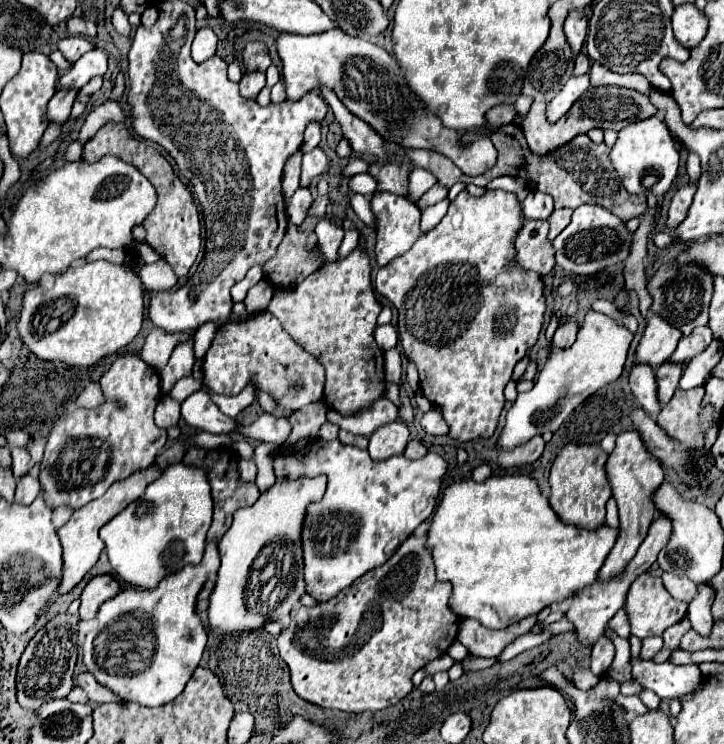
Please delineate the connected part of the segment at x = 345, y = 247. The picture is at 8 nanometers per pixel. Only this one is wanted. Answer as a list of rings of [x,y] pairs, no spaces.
[[[345,231],[345,237],[339,245],[339,259],[345,259],[359,243],[359,233],[357,231]]]

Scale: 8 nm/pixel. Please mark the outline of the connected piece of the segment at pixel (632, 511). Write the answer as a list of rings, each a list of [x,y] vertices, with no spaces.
[[[623,431],[617,435],[617,445],[605,463],[605,471],[607,471],[609,485],[613,489],[613,497],[619,505],[619,519],[621,519],[619,539],[599,571],[601,581],[611,581],[625,573],[625,567],[635,557],[641,541],[647,535],[647,529],[655,517],[653,495],[659,489],[659,485],[663,483],[663,469],[661,469],[659,461],[649,455],[649,451],[645,449],[637,431]]]

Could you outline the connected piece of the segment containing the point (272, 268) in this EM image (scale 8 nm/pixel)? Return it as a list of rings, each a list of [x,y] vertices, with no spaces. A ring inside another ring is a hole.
[[[289,225],[283,243],[275,259],[263,265],[265,279],[275,287],[291,287],[301,283],[307,275],[317,271],[317,263],[309,257],[309,249],[317,243],[313,231],[301,231],[297,225]]]

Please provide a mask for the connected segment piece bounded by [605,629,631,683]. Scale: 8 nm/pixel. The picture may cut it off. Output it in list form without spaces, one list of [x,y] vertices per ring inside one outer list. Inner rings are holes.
[[[609,629],[605,631],[605,635],[611,637],[615,649],[617,649],[617,655],[611,663],[611,669],[607,675],[611,675],[611,679],[623,683],[627,679],[631,679],[631,651],[629,651],[629,641],[627,639],[621,639],[621,637],[615,637]]]

